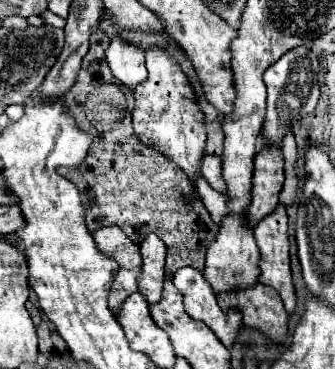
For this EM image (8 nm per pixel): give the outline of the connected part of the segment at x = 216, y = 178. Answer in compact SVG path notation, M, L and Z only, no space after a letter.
M204 156L202 158L202 166L200 166L200 174L208 180L208 184L222 192L226 190L226 184L222 182L222 172L220 172L220 162L218 162L218 156Z

